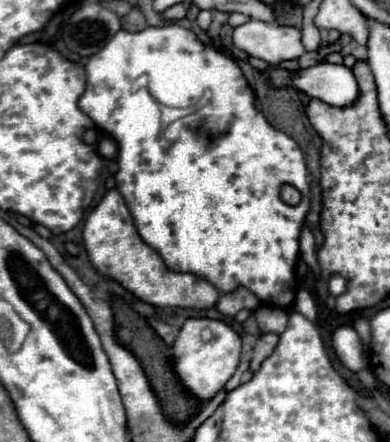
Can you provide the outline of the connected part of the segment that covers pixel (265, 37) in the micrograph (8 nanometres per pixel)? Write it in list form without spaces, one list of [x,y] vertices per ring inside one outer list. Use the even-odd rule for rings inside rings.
[[[249,19],[245,25],[235,27],[233,45],[271,65],[279,65],[287,59],[299,59],[305,53],[301,45],[301,31],[297,27],[257,19]]]

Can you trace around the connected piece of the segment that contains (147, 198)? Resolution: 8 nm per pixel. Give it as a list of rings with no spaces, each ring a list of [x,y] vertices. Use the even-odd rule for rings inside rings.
[[[173,23],[173,25],[163,25],[163,27],[147,27],[137,33],[121,29],[117,35],[113,35],[113,39],[97,55],[91,55],[85,65],[87,85],[85,95],[79,99],[79,107],[85,113],[89,113],[93,123],[99,129],[107,131],[107,135],[113,137],[115,143],[119,145],[119,155],[117,155],[119,173],[115,175],[117,189],[123,195],[123,199],[127,201],[127,207],[133,215],[133,221],[135,221],[135,227],[137,227],[141,239],[145,239],[145,243],[149,243],[163,257],[165,265],[171,271],[199,275],[203,279],[207,279],[209,283],[213,283],[213,287],[219,293],[233,293],[237,287],[245,287],[261,303],[273,305],[279,309],[287,309],[295,301],[295,263],[299,259],[299,237],[301,237],[305,215],[309,211],[309,197],[307,197],[309,185],[307,185],[305,157],[303,157],[299,145],[289,135],[275,129],[263,117],[263,113],[255,107],[255,91],[251,89],[249,81],[245,79],[241,67],[229,55],[225,55],[213,47],[203,45],[191,29],[179,29],[179,27],[181,25]],[[161,105],[169,105],[169,107],[177,107],[177,109],[191,109],[193,113],[167,125],[167,127],[161,127]],[[285,183],[295,185],[301,191],[301,195],[303,195],[301,205],[291,207],[281,201],[281,187]]]

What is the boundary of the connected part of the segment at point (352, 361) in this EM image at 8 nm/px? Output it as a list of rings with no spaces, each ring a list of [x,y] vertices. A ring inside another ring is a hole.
[[[341,325],[333,333],[333,349],[335,349],[335,355],[339,357],[339,361],[347,369],[351,369],[353,373],[357,373],[357,371],[361,371],[361,369],[367,367],[367,363],[363,363],[363,357],[361,357],[359,335],[355,333],[353,327]]]

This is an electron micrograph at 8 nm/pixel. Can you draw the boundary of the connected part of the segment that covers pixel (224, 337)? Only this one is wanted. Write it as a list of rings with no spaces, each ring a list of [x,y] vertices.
[[[187,319],[173,343],[173,371],[181,385],[197,399],[213,399],[239,365],[241,337],[217,319]]]

